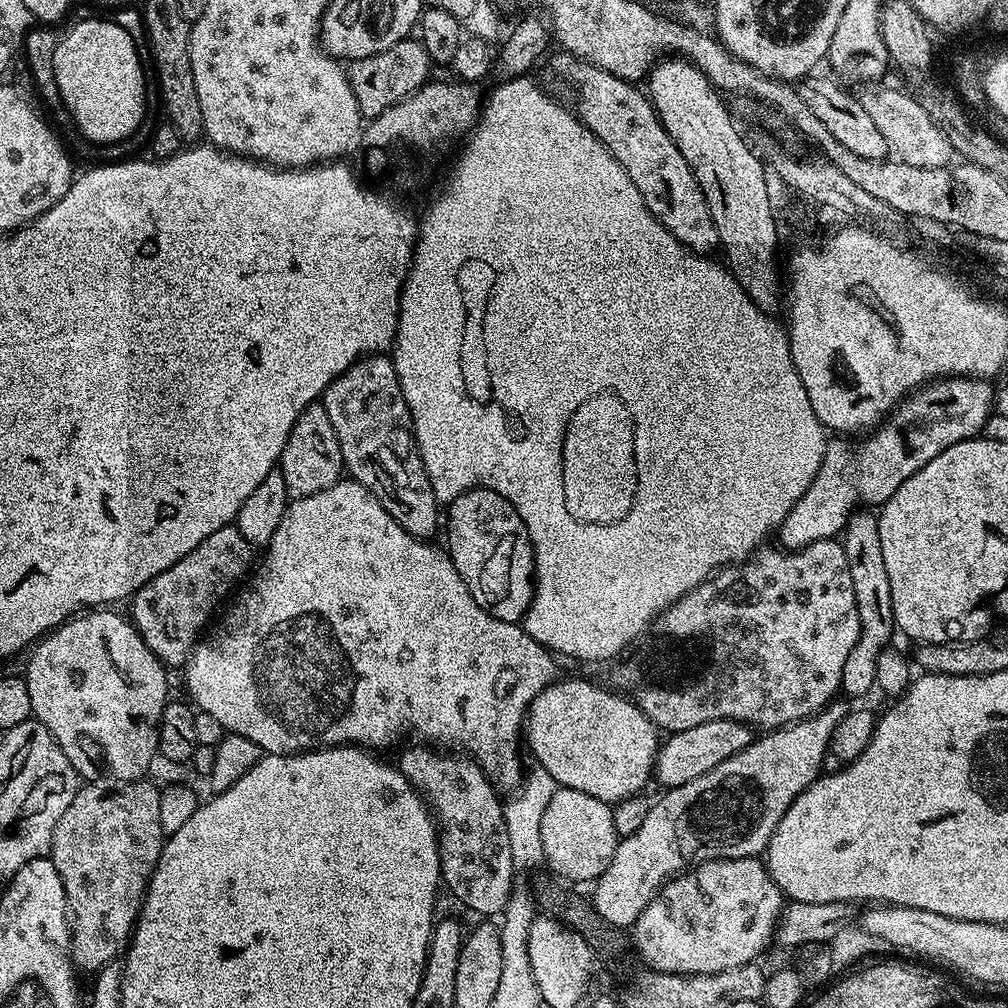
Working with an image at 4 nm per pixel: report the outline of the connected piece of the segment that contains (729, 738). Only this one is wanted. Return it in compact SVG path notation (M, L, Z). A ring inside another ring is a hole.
M715 720L702 722L702 726L690 726L690 730L673 732L667 739L663 741L654 776L657 781L660 779L664 783L665 789L670 789L694 782L694 778L714 770L714 766L726 762L726 758L746 750L746 746L752 744L754 732L749 725L737 720Z

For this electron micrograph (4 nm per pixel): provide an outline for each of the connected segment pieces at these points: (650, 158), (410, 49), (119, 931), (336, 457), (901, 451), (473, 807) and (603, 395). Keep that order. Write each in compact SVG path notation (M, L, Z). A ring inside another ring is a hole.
M559 54L552 60L552 72L564 84L573 88L572 96L576 99L574 111L576 119L581 120L593 134L604 143L610 150L610 154L630 174L630 182L638 186L638 194L642 194L644 205L682 242L691 252L701 254L712 254L720 248L718 230L714 230L714 218L710 218L710 206L706 206L706 198L702 194L700 184L694 178L686 158L682 158L682 150L670 138L670 134L664 129L664 123L660 115L656 113L656 107L652 105L651 99L643 91L640 92L635 83L623 80L598 66L588 64L584 60L577 60L575 56Z
M409 38L390 46L390 50L382 50L382 54L351 61L346 71L348 81L352 83L354 98L358 98L360 103L361 117L371 118L402 102L422 85L429 83L431 76L428 75L434 71L434 65L419 39Z
M148 778L116 782L113 788L87 784L77 791L74 802L66 806L66 814L62 814L54 826L50 859L58 870L58 878L62 878L68 903L72 963L81 973L95 974L127 949L144 894L148 891L148 879L164 849L166 833L160 821L161 789L155 788Z
M323 403L306 406L298 414L280 455L278 471L282 478L286 478L286 490L292 500L318 494L318 490L330 490L330 486L334 486L345 475L342 446L338 446L338 434L334 434L330 414L326 414Z
M945 376L939 380L933 380L932 383L924 385L922 388L917 388L911 396L907 396L904 400L901 400L895 408L892 409L889 417L876 431L873 431L868 437L865 437L864 442L858 446L853 447L845 437L835 437L825 445L823 454L822 466L819 467L818 474L815 475L814 482L810 484L810 488L806 490L802 498L795 503L795 505L788 511L787 517L780 524L778 529L779 545L784 548L785 551L800 551L806 545L812 544L814 541L835 539L838 535L843 533L845 526L848 524L849 517L855 512L859 506L867 506L870 508L876 508L882 506L888 501L894 494L894 490L898 490L898 486L902 486L902 482L906 478L910 478L916 473L922 466L926 466L926 462L930 462L930 458L938 458L938 454L942 454L942 450L946 450L950 446L954 446L958 442L963 440L971 440L979 437L984 431L984 424L987 422L988 417L993 415L994 412L994 388L992 390L991 384L987 379L977 378L974 376Z
M432 746L420 747L424 748L406 749L398 759L398 767L424 797L435 819L443 887L449 888L480 918L499 917L514 891L514 861L510 854L510 834L506 834L504 804L496 797L498 789L475 760Z
M604 384L596 392L588 392L584 400L588 408L580 408L580 416L572 420L572 432L568 432L568 452L564 452L564 480L568 480L568 508L584 520L616 520L628 512L628 500L632 500L632 432L628 432L628 420L624 420L624 392Z

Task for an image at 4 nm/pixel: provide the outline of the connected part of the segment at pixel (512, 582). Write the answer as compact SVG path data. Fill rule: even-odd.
M471 488L447 505L447 551L459 572L470 574L471 579L485 580L492 587L492 600L496 604L532 603L536 556L526 526L506 498L494 490Z

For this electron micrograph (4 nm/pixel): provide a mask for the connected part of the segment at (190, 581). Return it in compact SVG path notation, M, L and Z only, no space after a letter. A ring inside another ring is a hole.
M235 526L214 530L214 534L210 534L210 538L202 538L202 542L198 542L190 554L178 558L174 566L162 570L162 574L155 576L130 597L131 622L161 664L169 669L179 664L180 667L187 665L193 648L209 627L208 619L215 614L216 607L220 603L223 605L233 595L232 587L244 575L249 575L252 555L252 545L242 538Z

